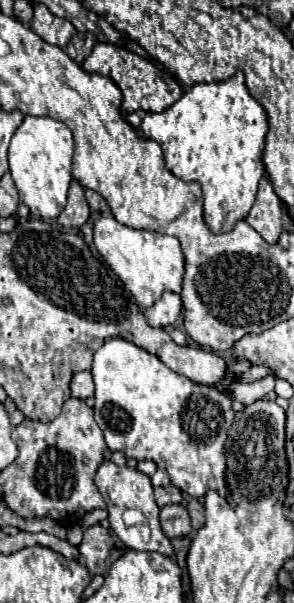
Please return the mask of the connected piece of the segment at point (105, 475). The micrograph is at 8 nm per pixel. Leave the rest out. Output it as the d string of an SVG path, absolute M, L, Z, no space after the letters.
M103 460L95 472L95 484L97 484L97 490L101 492L103 500L107 502L107 512L109 512L109 522L111 522L111 528L113 532L121 538L123 544L129 544L131 540L139 540L139 536L135 536L133 532L137 530L129 530L123 526L121 522L121 514L127 510L127 508L139 508L147 522L149 522L149 528L151 528L151 540L147 542L141 542L137 546L133 546L133 550L145 550L145 552L161 552L165 556L171 556L173 554L173 548L171 548L171 542L169 538L161 532L161 524L159 524L159 506L155 504L155 498L153 498L153 486L151 486L151 478L145 476L143 472L139 472L137 468L129 468L129 466L117 466L115 462L111 460Z

